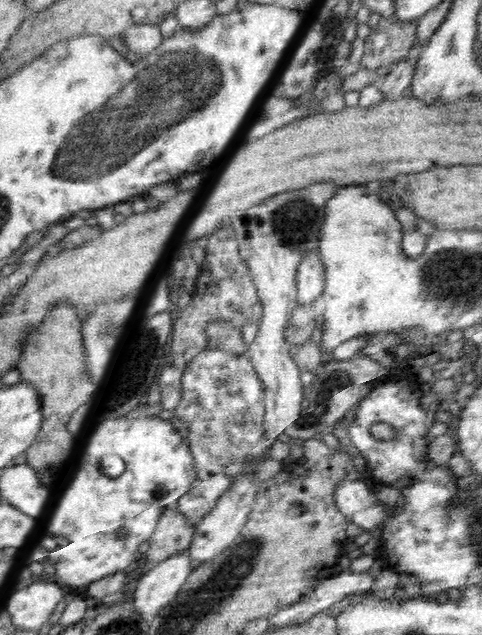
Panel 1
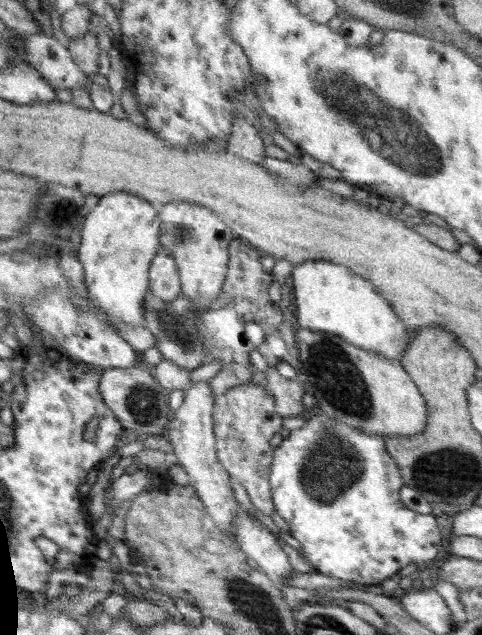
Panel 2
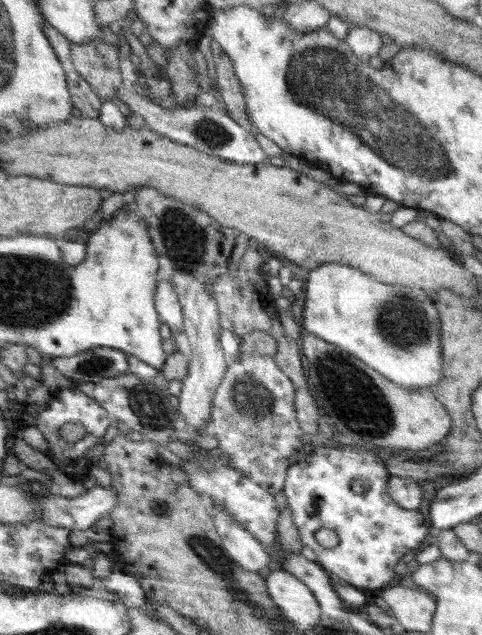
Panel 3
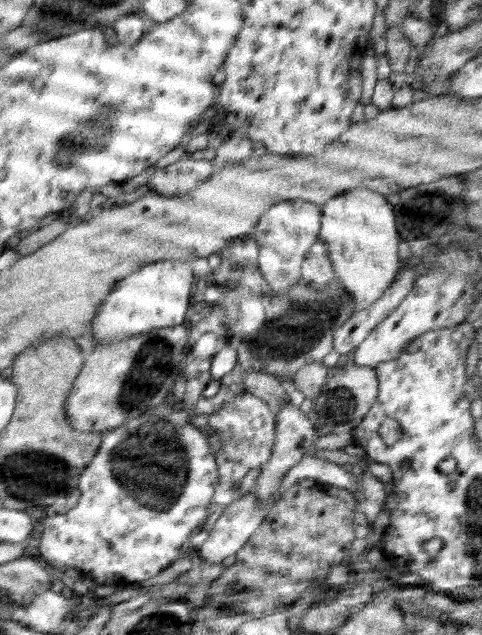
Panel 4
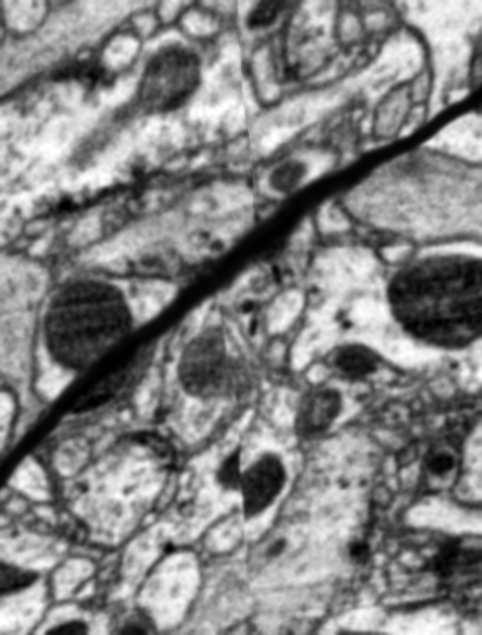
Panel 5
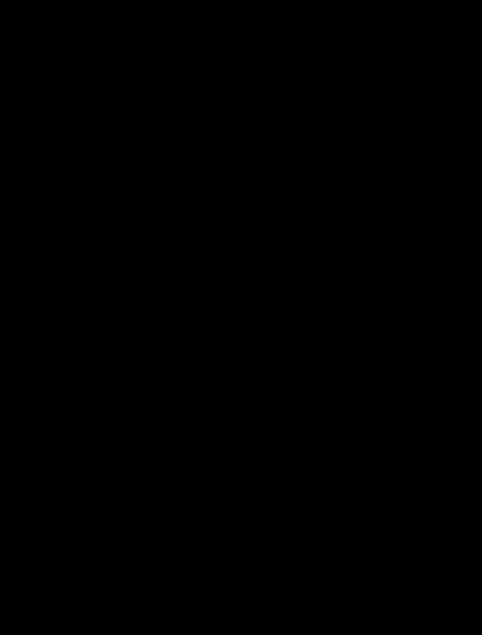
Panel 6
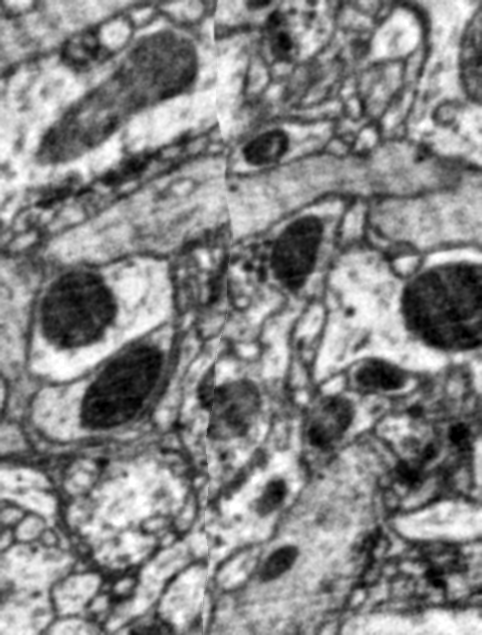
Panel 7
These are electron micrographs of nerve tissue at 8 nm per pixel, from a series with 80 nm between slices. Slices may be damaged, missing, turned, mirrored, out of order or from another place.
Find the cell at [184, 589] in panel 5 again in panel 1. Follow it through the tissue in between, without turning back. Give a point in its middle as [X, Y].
[159, 583]

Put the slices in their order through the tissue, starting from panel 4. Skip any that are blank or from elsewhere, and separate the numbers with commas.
4, 2, 1, 3, 7, 5

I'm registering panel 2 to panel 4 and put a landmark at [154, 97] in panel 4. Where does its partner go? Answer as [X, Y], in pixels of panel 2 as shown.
[327, 97]

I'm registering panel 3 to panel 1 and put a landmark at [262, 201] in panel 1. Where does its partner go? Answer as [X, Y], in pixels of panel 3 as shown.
[210, 219]

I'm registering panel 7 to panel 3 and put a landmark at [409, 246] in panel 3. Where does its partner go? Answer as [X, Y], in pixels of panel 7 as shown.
[72, 233]

